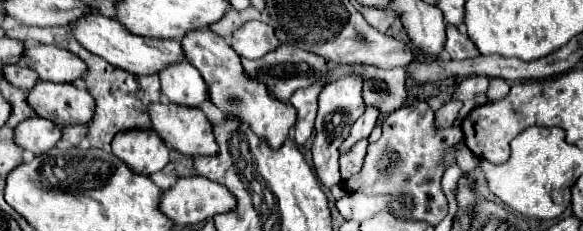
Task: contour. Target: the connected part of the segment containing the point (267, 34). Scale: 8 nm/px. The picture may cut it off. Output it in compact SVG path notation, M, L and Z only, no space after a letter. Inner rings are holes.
M247 22L239 30L235 30L231 48L249 60L261 58L263 54L277 50L281 46L279 38L275 38L275 30L263 22Z

